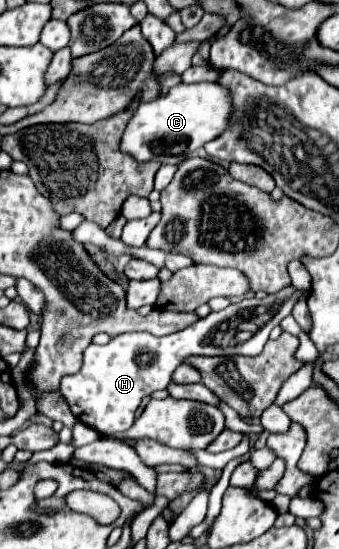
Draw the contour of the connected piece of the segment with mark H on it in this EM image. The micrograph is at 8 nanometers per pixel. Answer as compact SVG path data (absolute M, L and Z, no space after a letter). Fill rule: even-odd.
M292 284L284 286L276 294L266 298L246 298L242 302L230 304L220 312L212 312L200 318L192 326L174 332L170 336L152 336L148 332L128 332L114 336L106 346L88 346L84 350L84 364L80 372L64 376L60 382L60 392L68 400L72 414L86 426L98 430L100 434L124 432L134 424L134 414L144 396L154 390L164 390L174 370L188 356L236 356L236 354L260 354L274 326L282 322L296 300L308 298L308 290L296 290ZM142 354L150 356L148 368L142 368Z

